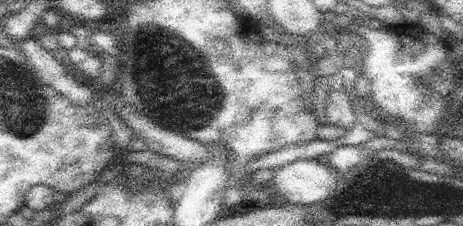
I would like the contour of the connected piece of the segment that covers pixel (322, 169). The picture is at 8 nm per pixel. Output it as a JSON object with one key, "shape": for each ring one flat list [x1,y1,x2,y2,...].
{"shape":[[317,158,299,159,276,169,270,184,278,193,287,198,287,204,304,206,319,203,331,194,337,193,339,177,338,171,330,163,320,163]]}

